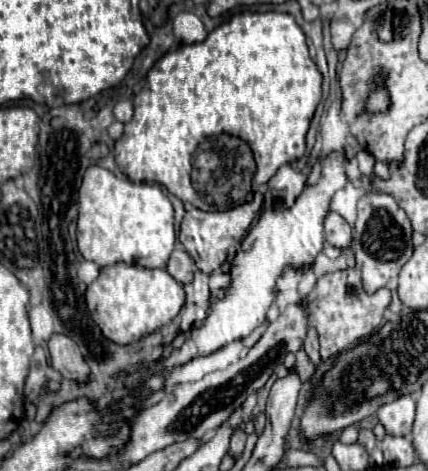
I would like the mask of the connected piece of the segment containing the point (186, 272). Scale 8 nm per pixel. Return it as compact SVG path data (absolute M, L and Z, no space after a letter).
M175 249L169 263L167 263L167 271L179 281L179 283L189 283L193 281L193 273L195 273L195 261L183 251L183 249Z

